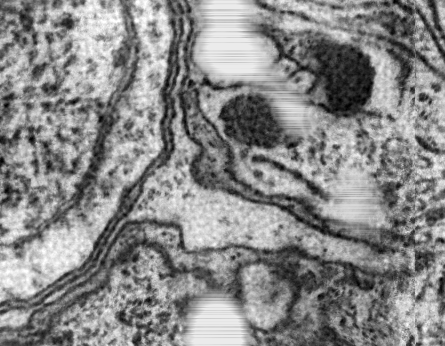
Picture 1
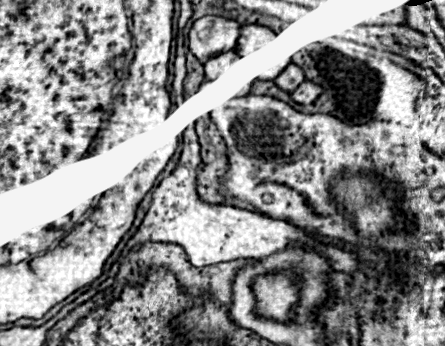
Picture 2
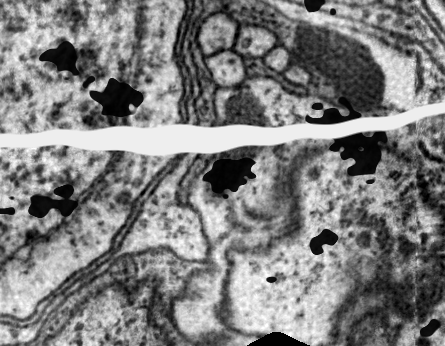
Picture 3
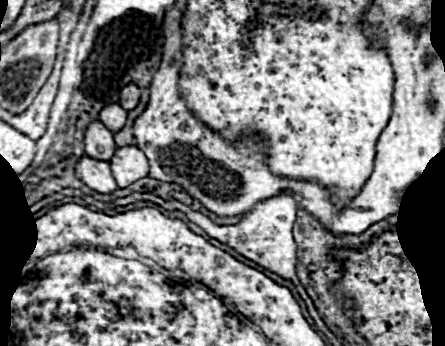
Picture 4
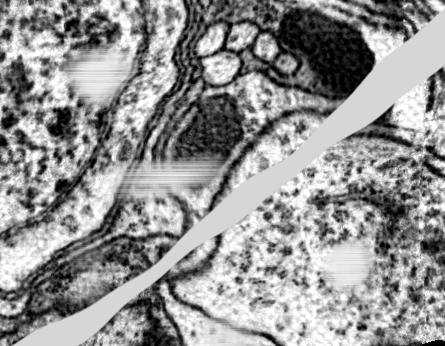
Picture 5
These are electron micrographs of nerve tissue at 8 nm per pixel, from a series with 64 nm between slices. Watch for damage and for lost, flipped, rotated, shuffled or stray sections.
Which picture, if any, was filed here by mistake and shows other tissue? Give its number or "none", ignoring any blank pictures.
none

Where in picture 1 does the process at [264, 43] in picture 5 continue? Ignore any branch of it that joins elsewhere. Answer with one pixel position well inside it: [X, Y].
[282, 70]

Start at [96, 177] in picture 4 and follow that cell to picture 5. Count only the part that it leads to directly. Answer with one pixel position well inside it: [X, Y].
[212, 41]

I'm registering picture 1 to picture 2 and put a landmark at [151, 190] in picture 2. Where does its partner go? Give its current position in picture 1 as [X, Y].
[143, 178]

